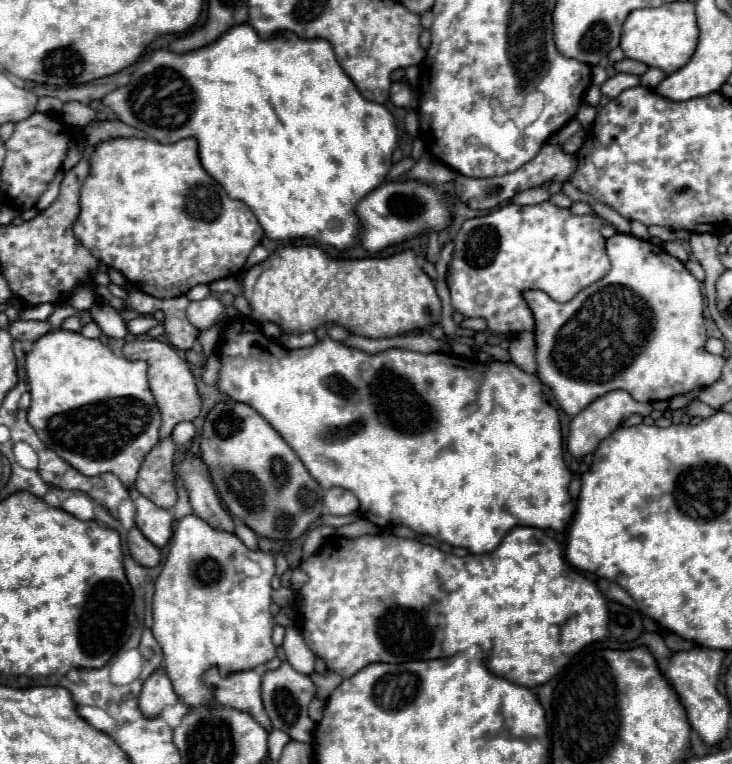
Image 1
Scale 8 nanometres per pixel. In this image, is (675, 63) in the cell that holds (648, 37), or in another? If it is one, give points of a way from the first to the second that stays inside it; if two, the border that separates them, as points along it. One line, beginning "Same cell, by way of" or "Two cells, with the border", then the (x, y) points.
Same cell, by way of (667, 53)

